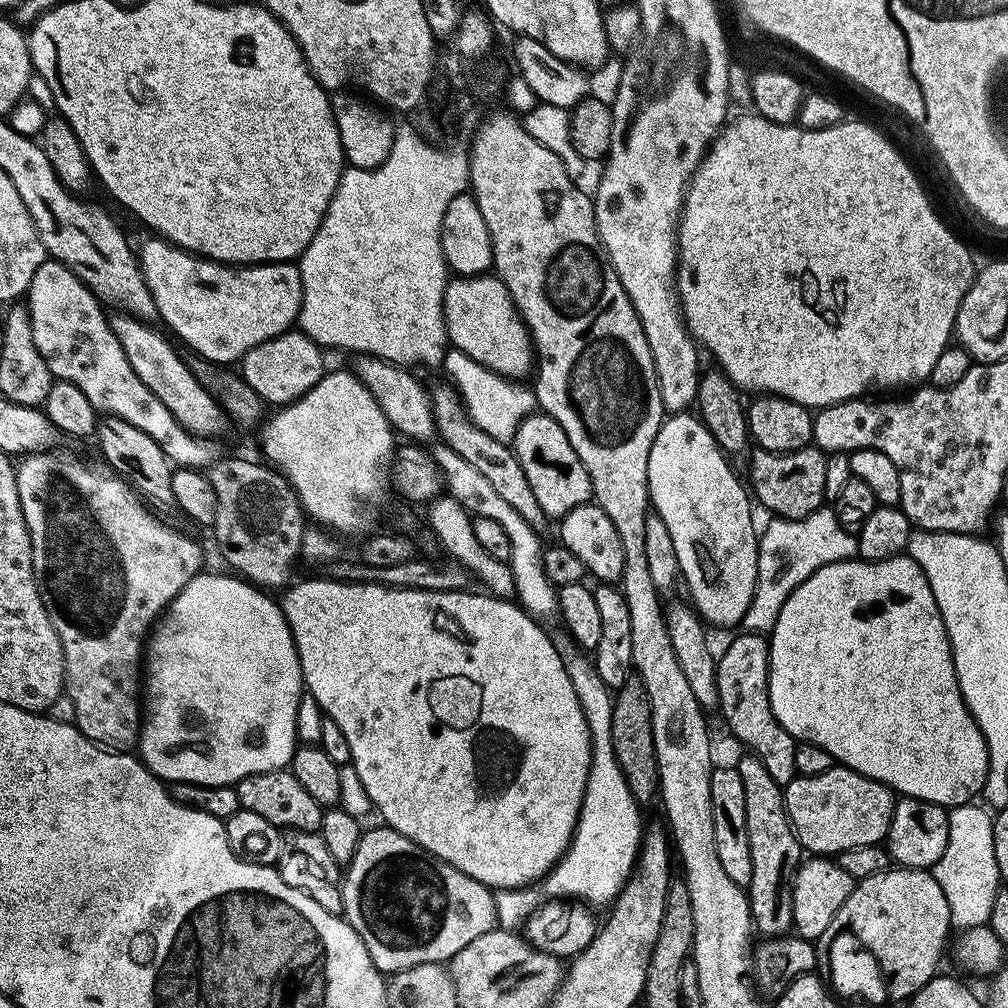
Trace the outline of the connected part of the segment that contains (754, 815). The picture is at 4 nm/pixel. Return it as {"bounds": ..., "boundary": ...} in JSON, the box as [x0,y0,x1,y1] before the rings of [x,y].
{"bounds":[734,754,802,934],"boundary":[[[744,754],[740,761],[735,761],[734,767],[738,774],[742,774],[742,791],[746,797],[746,838],[750,838],[752,867],[746,891],[752,923],[757,933],[784,934],[793,927],[792,890],[785,885],[793,879],[796,869],[802,863],[800,839],[792,829],[784,805],[784,789],[778,782],[774,782],[774,778],[770,778],[770,773],[766,771],[766,766],[762,766],[760,759]]]}

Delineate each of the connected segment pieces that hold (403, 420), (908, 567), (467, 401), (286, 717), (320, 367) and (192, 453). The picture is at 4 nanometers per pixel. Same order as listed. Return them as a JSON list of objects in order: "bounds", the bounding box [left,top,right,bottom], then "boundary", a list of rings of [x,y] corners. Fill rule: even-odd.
[{"bounds":[352,353,438,446],"boundary":[[[364,353],[357,355],[353,360],[354,366],[352,366],[352,373],[369,391],[371,396],[378,402],[379,408],[387,415],[389,424],[392,425],[393,429],[400,433],[402,432],[404,437],[419,443],[424,446],[430,446],[430,443],[435,442],[438,433],[436,430],[435,416],[433,414],[433,397],[427,390],[408,372],[405,367],[397,364],[391,364],[386,360],[378,359],[376,356],[368,356]]]},{"bounds":[768,554,988,810],"boundary":[[[901,554],[889,560],[883,560],[882,562],[872,562],[859,558],[837,560],[834,564],[822,566],[813,576],[806,578],[806,582],[802,582],[794,589],[790,594],[790,598],[786,598],[786,602],[782,606],[782,614],[778,614],[778,622],[772,627],[770,633],[770,647],[768,650],[768,697],[770,698],[770,706],[774,710],[774,718],[778,718],[780,725],[788,733],[796,737],[797,741],[822,746],[822,750],[826,750],[832,755],[832,759],[837,765],[852,768],[863,776],[881,780],[883,784],[888,785],[892,789],[893,793],[899,794],[901,797],[913,796],[919,800],[941,804],[942,807],[951,810],[959,806],[959,804],[967,804],[975,801],[984,791],[984,783],[986,782],[986,774],[988,773],[988,747],[984,741],[984,735],[981,734],[980,728],[976,724],[976,719],[968,713],[967,708],[964,706],[964,699],[960,693],[958,678],[954,670],[954,658],[952,657],[950,638],[946,634],[946,626],[942,622],[942,614],[938,610],[938,602],[934,602],[934,590],[930,590],[930,582],[926,582],[926,574],[922,574],[922,566],[918,566],[918,562],[914,562],[911,556],[907,554]]]},{"bounds":[442,352,537,445],"boundary":[[[447,352],[444,355],[442,372],[452,376],[451,387],[458,393],[468,417],[498,442],[511,445],[522,421],[537,411],[536,394],[531,387],[523,388],[520,384],[511,384],[506,377],[499,376],[499,371],[474,362],[474,358],[470,358],[465,352]]]},{"bounds":[139,574,302,786],"boundary":[[[201,574],[183,588],[164,609],[150,632],[146,644],[146,675],[142,680],[142,723],[140,725],[139,759],[154,775],[165,782],[177,784],[201,784],[202,786],[235,786],[239,780],[259,772],[275,772],[291,765],[292,754],[298,747],[296,715],[302,695],[300,659],[292,631],[284,621],[281,605],[271,600],[259,587],[236,574],[228,576],[207,576]]]},{"bounds":[238,330,326,406],"boundary":[[[289,330],[251,348],[239,361],[238,372],[265,405],[283,406],[299,400],[321,380],[326,371],[323,354],[317,344],[303,332]]]},{"bounds":[26,259,209,470],"boundary":[[[45,259],[28,287],[26,307],[34,346],[38,346],[56,380],[78,386],[78,390],[90,398],[97,413],[117,416],[142,430],[142,434],[150,434],[150,438],[162,446],[173,465],[200,470],[209,463],[209,441],[187,432],[173,418],[172,412],[166,410],[160,399],[144,385],[142,378],[134,374],[109,317],[104,317],[105,309],[101,301],[96,299],[91,288],[73,269],[58,260]]]}]

